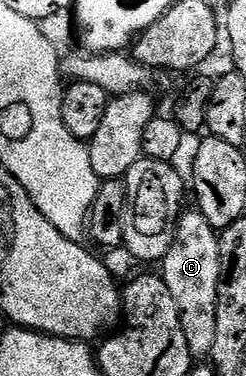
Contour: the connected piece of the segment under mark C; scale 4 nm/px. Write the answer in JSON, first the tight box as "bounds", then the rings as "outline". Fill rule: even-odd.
{"bounds":[162,211,220,359],"outline":[[[198,211],[185,212],[177,220],[172,246],[163,254],[162,276],[182,319],[182,331],[186,331],[186,343],[193,358],[204,359],[214,347],[214,319],[218,303],[218,279],[220,278],[220,239],[217,230]]]}

